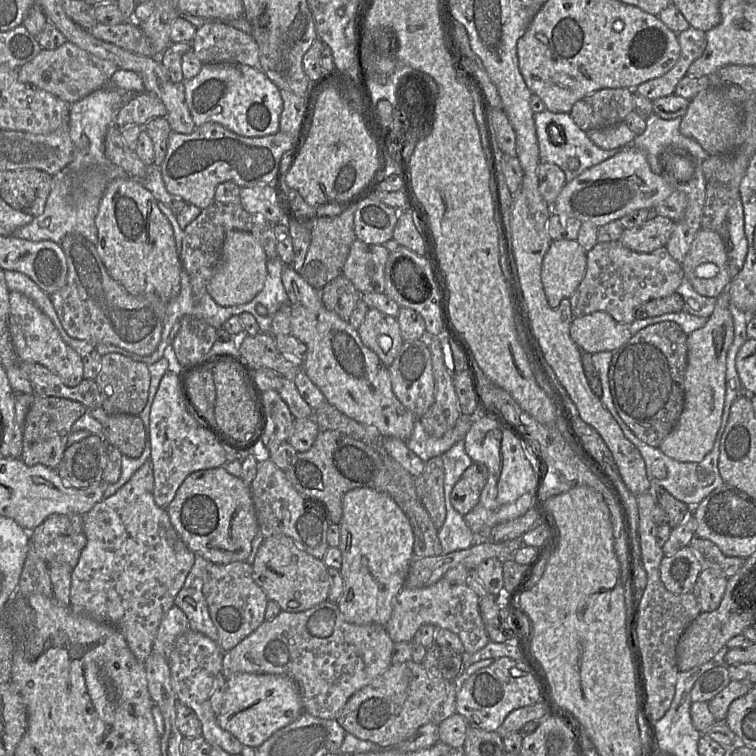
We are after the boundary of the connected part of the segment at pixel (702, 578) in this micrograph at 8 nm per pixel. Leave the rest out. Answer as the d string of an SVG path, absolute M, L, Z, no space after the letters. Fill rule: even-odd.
M703 568L694 586L695 595L701 612L712 612L716 610L723 599L728 579L719 575L717 571Z

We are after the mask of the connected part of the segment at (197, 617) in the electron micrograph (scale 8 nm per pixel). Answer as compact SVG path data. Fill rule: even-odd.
M195 555L194 565L175 598L174 606L185 613L192 631L202 633L218 642L218 632L210 617L208 604L202 591L204 573L209 564L214 563L200 555Z

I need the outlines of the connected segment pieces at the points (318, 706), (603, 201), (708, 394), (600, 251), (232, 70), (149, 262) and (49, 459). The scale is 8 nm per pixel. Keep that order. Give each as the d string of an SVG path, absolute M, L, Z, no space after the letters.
M327 600L302 612L281 611L272 621L265 620L253 633L224 653L222 675L225 679L239 673L288 676L299 686L304 712L321 719L336 719L339 711L357 691L392 665L394 644L385 626L349 623L337 604Z
M630 145L566 183L551 207L552 213L564 214L601 227L633 211L653 209L673 191L673 185L666 176L654 173L645 154Z
M728 286L716 298L715 308L706 324L687 337L687 367L684 378L684 408L675 428L659 449L679 462L701 462L713 449L721 425L726 395L726 357L734 337L729 310Z
M620 241L598 242L586 252L586 257L585 276L569 298L574 318L601 311L608 313L617 322L630 325L635 320L634 312L638 306L675 293L683 280L681 264L672 258L666 246L649 253L638 253L624 247Z
M237 63L203 64L200 72L192 79L183 81L185 101L196 127L213 122L243 137L262 137L280 131L280 115L283 111L283 100L280 89L265 75L247 65Z
M139 180L111 181L101 198L95 218L97 253L112 279L131 295L157 294L171 301L180 292L180 262L173 229L152 193Z
M35 395L34 401L26 415L22 452L20 459L28 467L37 464L56 469L66 450L66 444L71 434L71 427L88 409L79 402Z

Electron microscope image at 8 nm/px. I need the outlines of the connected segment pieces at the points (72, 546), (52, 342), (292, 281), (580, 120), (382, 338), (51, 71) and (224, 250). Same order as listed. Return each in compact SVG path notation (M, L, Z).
M52 515L30 533L30 548L47 564L59 563L74 568L86 546L83 516Z
M17 291L9 293L10 313L7 320L11 342L19 360L40 364L56 374L68 387L78 386L83 378L83 361L68 346L52 321L25 295Z
M285 266L281 275L290 304L301 304L309 311L324 307L320 292L311 287L292 266Z
M604 88L578 100L570 111L577 126L587 132L622 122L634 110L634 89Z
M370 308L357 332L362 343L389 368L404 342L398 320Z
M65 41L52 50L42 49L30 62L18 68L18 79L44 90L70 104L76 102L97 89L110 84L111 76L120 69L109 60L101 59L75 44Z
M246 231L227 232L220 251L217 270L207 285L207 292L220 306L236 306L250 302L263 288L267 278L268 257L255 237Z

